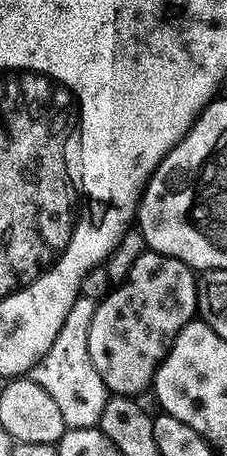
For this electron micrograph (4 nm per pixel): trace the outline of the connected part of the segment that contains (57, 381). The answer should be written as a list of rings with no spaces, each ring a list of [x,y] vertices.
[[[87,297],[73,303],[69,315],[65,315],[65,323],[61,327],[57,339],[53,339],[53,347],[49,347],[49,351],[45,351],[43,358],[33,366],[29,374],[32,381],[45,387],[45,391],[49,391],[53,403],[57,403],[57,407],[61,410],[61,419],[65,419],[67,429],[94,428],[100,422],[102,411],[109,398],[107,389],[104,387],[104,380],[101,379],[101,375],[93,365],[93,359],[89,356],[89,328],[92,327],[96,306],[96,302],[91,299]]]

